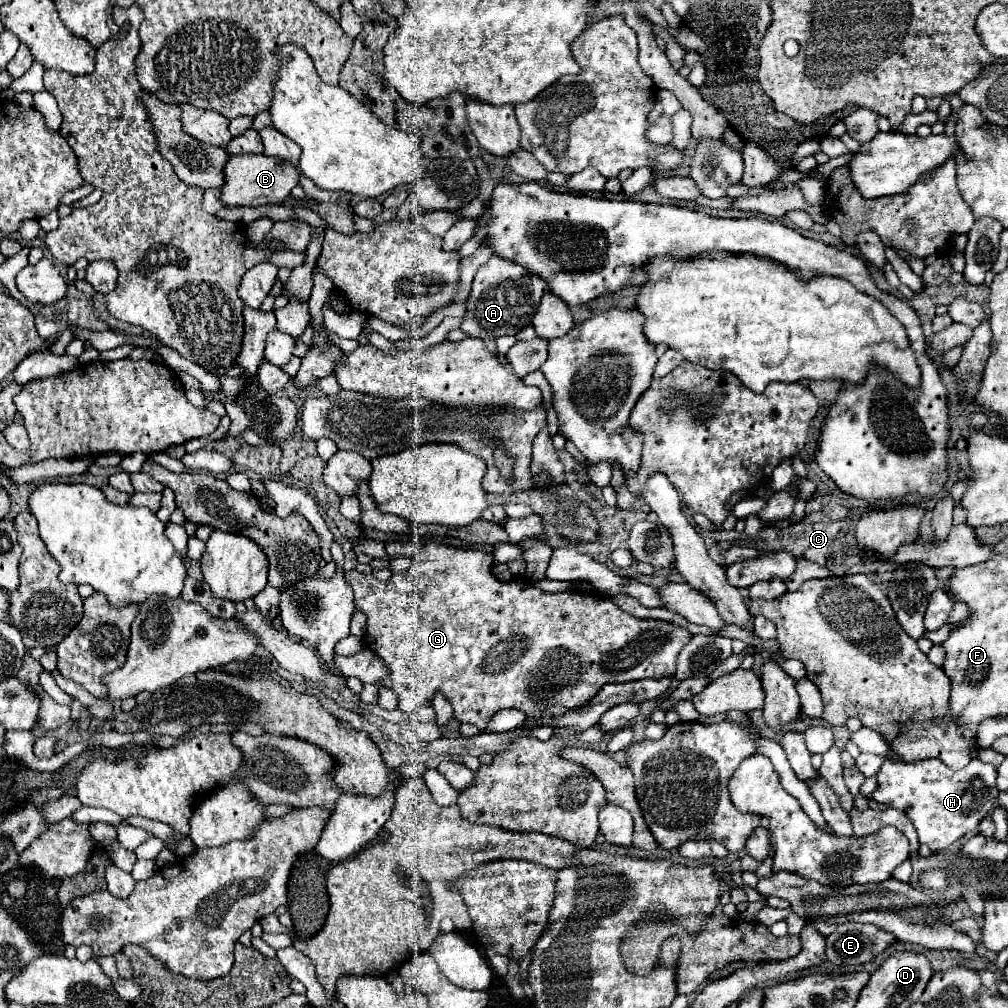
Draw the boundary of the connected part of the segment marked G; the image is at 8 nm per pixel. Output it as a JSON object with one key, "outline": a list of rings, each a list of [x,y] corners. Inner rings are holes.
{"outline":[[[428,541],[421,545],[416,554],[413,554],[414,562],[406,572],[394,574],[388,582],[376,580],[372,574],[360,574],[356,570],[346,572],[346,580],[350,582],[354,590],[354,604],[366,614],[368,618],[368,632],[364,636],[364,644],[376,652],[388,666],[388,676],[380,680],[380,686],[390,688],[398,696],[398,710],[402,712],[416,712],[416,708],[426,706],[428,702],[434,700],[436,692],[442,692],[444,698],[452,704],[454,716],[460,722],[470,722],[476,724],[480,731],[488,724],[490,716],[504,710],[504,708],[516,708],[526,714],[528,720],[538,720],[538,718],[560,718],[570,710],[586,706],[596,692],[610,682],[632,682],[632,680],[644,680],[644,678],[666,678],[674,676],[676,672],[676,656],[678,652],[692,640],[692,632],[684,626],[672,624],[672,622],[662,622],[662,620],[638,620],[626,612],[622,612],[618,606],[614,606],[608,598],[594,596],[588,592],[544,592],[526,578],[514,578],[508,582],[496,580],[492,574],[493,557],[482,550],[460,550],[454,546],[438,544],[435,541]]]}

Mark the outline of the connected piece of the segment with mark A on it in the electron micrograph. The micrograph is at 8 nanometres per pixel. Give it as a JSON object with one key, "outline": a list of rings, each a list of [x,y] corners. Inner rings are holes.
{"outline":[[[492,256],[476,272],[470,298],[466,302],[466,316],[462,330],[474,338],[500,338],[508,334],[516,334],[524,326],[532,322],[532,316],[536,314],[536,308],[540,304],[540,298],[544,292],[548,292],[548,282],[540,280],[540,276],[530,274],[524,266],[504,260],[500,256]],[[510,280],[510,286],[508,286]]]}

